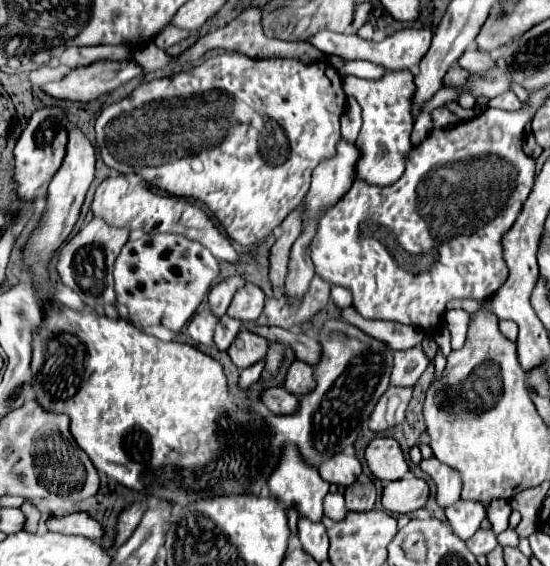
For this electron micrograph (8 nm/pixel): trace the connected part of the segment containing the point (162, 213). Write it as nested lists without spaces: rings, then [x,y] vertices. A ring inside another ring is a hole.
[[[109,176],[103,180],[95,192],[91,212],[95,218],[105,220],[109,226],[115,228],[129,228],[129,230],[143,230],[143,232],[175,232],[183,234],[191,240],[201,242],[205,248],[211,250],[211,254],[225,262],[237,262],[239,254],[233,248],[231,240],[215,228],[211,218],[195,204],[187,202],[185,198],[177,198],[171,194],[157,194],[151,192],[143,184],[133,184],[127,176]]]

